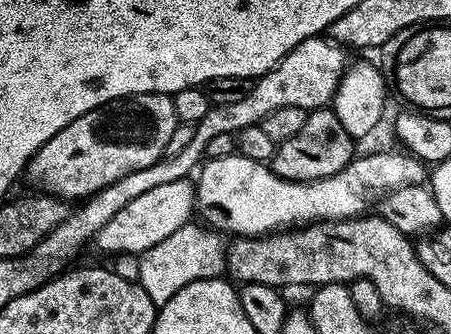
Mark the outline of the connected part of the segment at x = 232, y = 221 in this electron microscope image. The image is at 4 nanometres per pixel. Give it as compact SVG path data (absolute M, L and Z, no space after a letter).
M407 151L399 152L357 156L343 173L325 181L286 181L263 161L239 155L213 157L203 162L194 181L195 212L198 217L200 213L199 220L205 226L224 235L232 233L243 237L263 237L297 225L311 224L314 220L350 217L357 212L356 192L364 193L367 189L391 191L398 186L425 184L425 162Z

